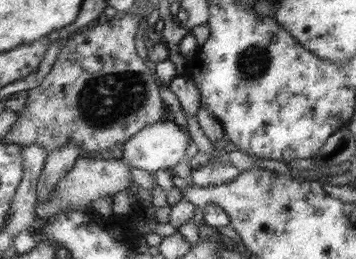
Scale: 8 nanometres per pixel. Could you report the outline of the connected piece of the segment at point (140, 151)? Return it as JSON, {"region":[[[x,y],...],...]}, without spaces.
{"region":[[[172,118],[162,120],[155,125],[149,125],[141,132],[134,135],[128,141],[123,143],[123,154],[121,160],[128,166],[141,170],[147,170],[154,174],[157,170],[172,170],[178,160],[185,155],[188,148],[190,137],[184,128],[178,126]]]}

